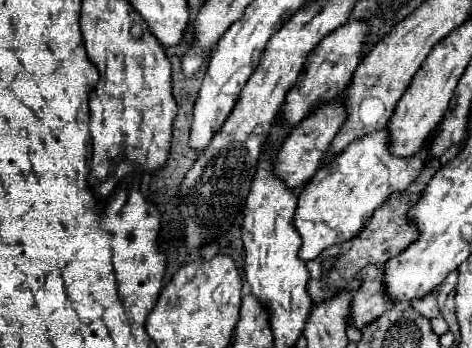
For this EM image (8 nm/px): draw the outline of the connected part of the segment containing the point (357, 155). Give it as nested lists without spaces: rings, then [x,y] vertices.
[[[385,130],[373,132],[347,146],[325,168],[319,168],[299,194],[293,218],[293,226],[303,240],[299,258],[305,262],[315,260],[325,248],[357,236],[365,228],[365,222],[369,222],[373,210],[393,192],[405,190],[419,176],[423,164],[425,150],[421,150],[417,158],[393,158],[385,150]]]

